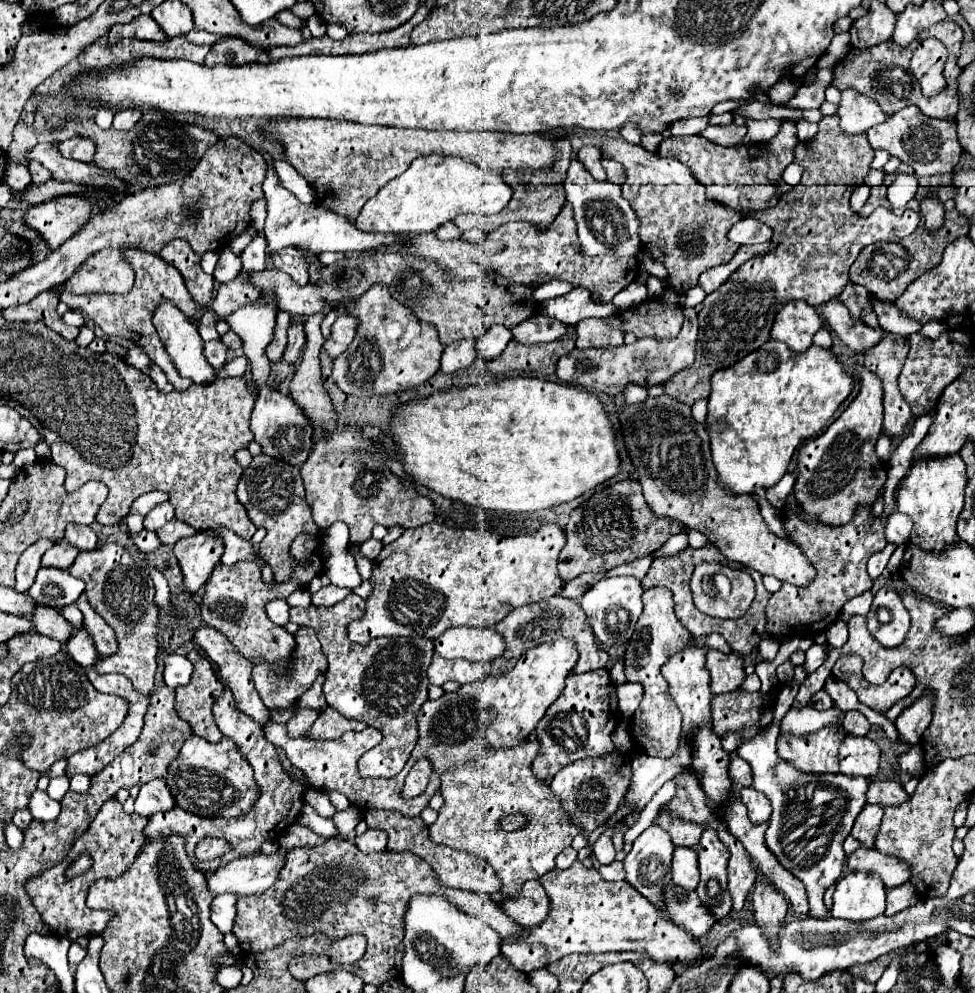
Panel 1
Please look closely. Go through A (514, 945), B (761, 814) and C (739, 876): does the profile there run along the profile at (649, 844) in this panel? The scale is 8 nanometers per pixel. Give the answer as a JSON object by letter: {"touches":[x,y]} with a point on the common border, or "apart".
{"A":{"touches":[644,896]},"B":"apart","C":"apart"}

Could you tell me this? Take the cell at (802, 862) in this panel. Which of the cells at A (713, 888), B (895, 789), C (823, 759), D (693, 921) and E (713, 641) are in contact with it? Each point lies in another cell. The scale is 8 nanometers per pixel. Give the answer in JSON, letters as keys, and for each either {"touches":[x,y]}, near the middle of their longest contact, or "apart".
{"A":"apart","B":{"touches":[866,791]},"C":{"touches":[795,766]},"D":"apart","E":"apart"}

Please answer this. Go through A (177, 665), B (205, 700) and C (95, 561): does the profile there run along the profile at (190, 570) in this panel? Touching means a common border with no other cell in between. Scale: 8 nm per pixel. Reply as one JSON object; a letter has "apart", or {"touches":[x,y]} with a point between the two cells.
{"A":"apart","B":"apart","C":"apart"}

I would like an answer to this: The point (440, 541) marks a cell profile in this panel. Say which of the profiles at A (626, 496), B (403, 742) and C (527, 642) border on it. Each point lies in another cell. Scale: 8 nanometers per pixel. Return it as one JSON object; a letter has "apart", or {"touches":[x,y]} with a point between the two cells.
{"A":{"touches":[558,557]},"B":{"touches":[377,637]},"C":{"touches":[525,605]}}

